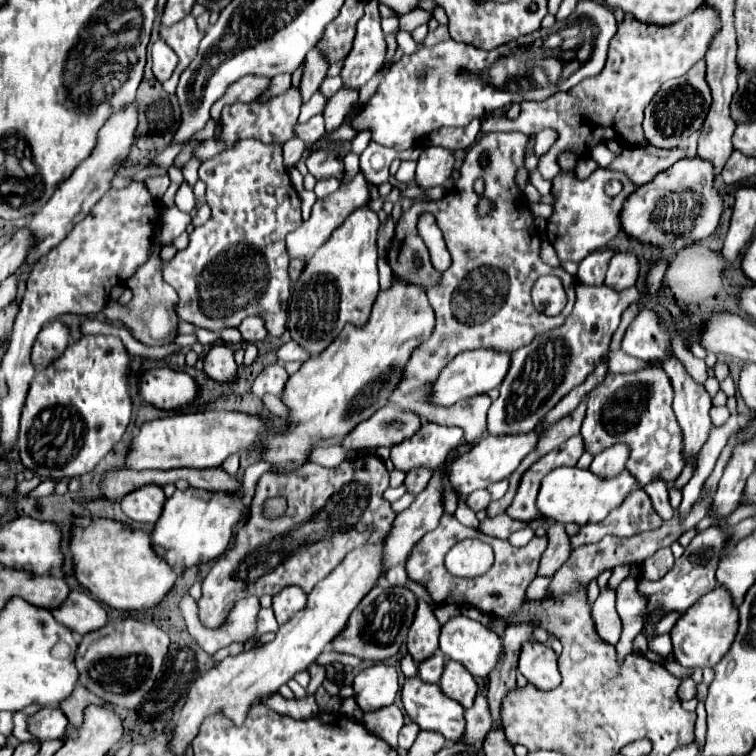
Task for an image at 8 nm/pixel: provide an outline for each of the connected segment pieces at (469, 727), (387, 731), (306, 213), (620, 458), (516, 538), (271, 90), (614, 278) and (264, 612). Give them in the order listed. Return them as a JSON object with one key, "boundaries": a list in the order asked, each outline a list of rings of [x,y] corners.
{"boundaries":[[[[478,694],[472,709],[466,709],[466,735],[464,741],[482,741],[488,735],[488,727],[492,727],[492,717],[488,717],[488,701],[486,696]]],[[[388,705],[388,707],[376,709],[376,711],[364,711],[362,721],[368,727],[368,731],[376,733],[378,737],[386,739],[388,743],[392,743],[396,747],[396,737],[400,733],[400,729],[404,727],[404,713],[400,711],[400,707]]],[[[303,189],[299,192],[301,199],[301,213],[303,220],[308,220],[311,216],[312,207],[317,201],[317,197],[313,191],[307,191]]],[[[618,443],[596,455],[590,465],[590,471],[596,471],[596,475],[618,475],[626,467],[628,457],[630,457],[628,445]]],[[[526,527],[526,529],[520,529],[520,531],[516,531],[516,533],[512,533],[510,535],[510,543],[512,545],[516,545],[516,547],[520,547],[520,545],[524,545],[524,543],[528,543],[530,539],[534,537],[534,531],[530,529],[530,527]]],[[[278,75],[278,77],[274,77],[274,79],[270,81],[268,89],[266,89],[256,101],[264,101],[264,99],[270,99],[272,95],[280,95],[280,93],[288,91],[290,85],[292,85],[292,75]]],[[[620,251],[610,259],[608,275],[606,275],[606,285],[616,287],[618,291],[636,285],[640,273],[640,261],[632,251]]],[[[261,608],[257,617],[256,633],[252,638],[257,639],[265,633],[275,633],[278,627],[272,608]]]]}

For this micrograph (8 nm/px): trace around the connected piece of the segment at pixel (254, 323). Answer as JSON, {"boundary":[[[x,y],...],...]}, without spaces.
{"boundary":[[[248,317],[248,319],[244,319],[240,323],[238,331],[242,333],[244,341],[248,341],[248,343],[258,343],[258,341],[262,341],[268,335],[266,327],[264,327],[264,321],[260,317]]]}

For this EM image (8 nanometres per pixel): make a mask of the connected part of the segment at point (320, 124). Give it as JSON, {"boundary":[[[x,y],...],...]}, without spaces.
{"boundary":[[[314,115],[310,121],[306,121],[302,125],[300,123],[294,125],[294,135],[300,137],[306,145],[316,143],[324,133],[326,131],[324,131],[324,117],[322,115]]]}

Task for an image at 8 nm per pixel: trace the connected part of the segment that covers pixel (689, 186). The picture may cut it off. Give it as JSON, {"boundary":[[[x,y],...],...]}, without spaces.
{"boundary":[[[684,157],[628,195],[620,211],[620,227],[632,241],[660,249],[674,245],[674,251],[680,251],[690,243],[710,237],[720,223],[722,211],[724,203],[716,189],[712,163],[700,157]]]}

